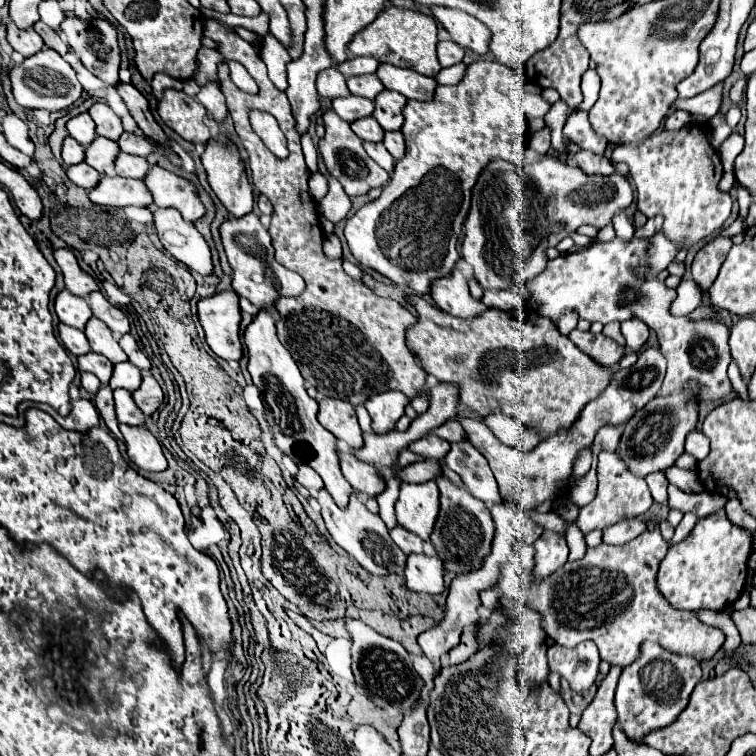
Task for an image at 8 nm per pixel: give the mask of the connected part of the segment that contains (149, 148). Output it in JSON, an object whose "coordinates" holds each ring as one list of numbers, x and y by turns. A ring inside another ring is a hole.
{"coordinates":[[122,133,122,137,118,139,118,145,120,145,120,151,130,153,130,155,140,155,140,157,146,157,158,151,158,147,150,143,146,137,138,137,134,133]]}

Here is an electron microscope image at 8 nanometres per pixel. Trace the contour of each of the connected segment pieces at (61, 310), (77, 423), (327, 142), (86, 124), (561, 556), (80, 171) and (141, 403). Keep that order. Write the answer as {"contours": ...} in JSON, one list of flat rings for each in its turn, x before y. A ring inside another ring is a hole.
{"contours":[[[68,289,58,293,54,309,56,309,56,313,64,325,76,327,80,331,86,327,88,319,92,317,90,305,84,299,80,299,78,295,72,295]],[[88,399,72,401,72,411,70,411,68,417,56,415,54,409,48,407,48,405,34,403,32,407,38,407,38,409,42,409,42,411,48,411,64,429,70,429,70,431,86,433,86,431,90,431,92,427,98,427,98,425,100,425,100,413,98,413,98,409,94,407,94,403,88,401]],[[326,109,322,119,324,119,326,133,318,143,318,151,322,155,322,161,328,169,328,173,342,183,346,195,360,197,360,195,366,195,374,187,384,187,388,183,390,175,372,157,368,157,368,153,362,147,362,139,350,129,350,125,344,119,340,119,336,115,336,111,332,111,332,109]],[[80,113,80,115,72,117,68,121,68,131,82,145,92,143,94,137,96,137,96,125,94,125,94,121,92,121,92,117,88,113]],[[544,531,542,537,534,543,536,547,536,569,534,575,538,581,552,575,558,567,568,561,568,545,564,535,556,531]],[[86,163,68,165,68,167,64,167,64,169,66,169,68,177,70,177,76,185,80,185,80,187,92,189,92,187,98,185,98,181,100,181,100,173,98,173,96,169,92,169,90,165,86,165]],[[150,375,150,377,144,377,140,389,134,391,134,401,142,409,144,415,152,415,156,409,162,407,162,403,164,403,164,391,158,385,158,381]]]}

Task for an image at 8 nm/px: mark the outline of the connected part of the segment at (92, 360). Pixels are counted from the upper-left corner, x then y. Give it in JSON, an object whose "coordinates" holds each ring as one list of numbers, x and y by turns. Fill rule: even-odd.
{"coordinates":[[90,351,82,357,78,357,78,363,80,363,80,371,90,371,102,381,102,385,108,385,114,365,104,355,98,355,98,353]]}

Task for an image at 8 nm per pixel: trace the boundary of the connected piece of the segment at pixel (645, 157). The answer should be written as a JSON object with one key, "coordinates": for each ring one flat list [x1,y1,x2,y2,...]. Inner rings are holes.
{"coordinates":[[690,123,690,125,682,127,680,131,658,131,658,133,650,135,646,141,642,141,638,146,621,145,615,147,611,161,613,163,623,162,630,167,632,181,634,181,634,185,638,189,638,209,646,217,664,215,664,225,662,225,664,233,668,235,670,241,682,243,682,249,690,249,694,243,698,243,700,239,708,237,712,231,718,231,724,225,724,221,728,219,728,215,730,215,730,209,732,209,734,201,732,201,730,193,722,193,718,189,718,181,724,175,722,161,720,161,718,151,714,151,708,145,704,125]]}

